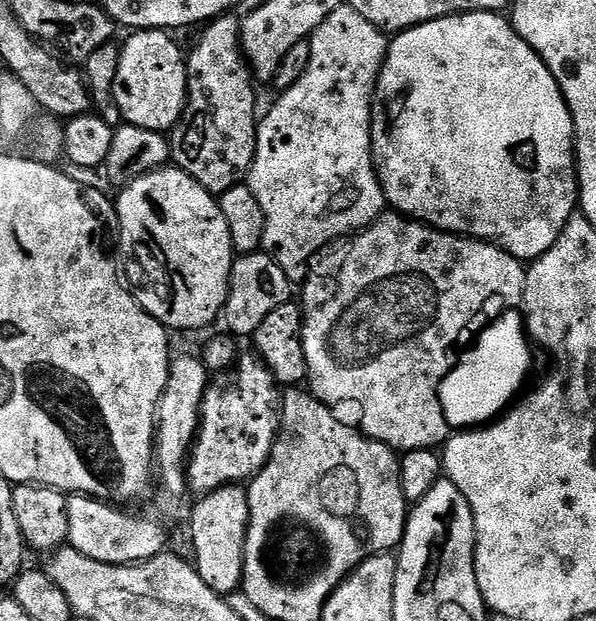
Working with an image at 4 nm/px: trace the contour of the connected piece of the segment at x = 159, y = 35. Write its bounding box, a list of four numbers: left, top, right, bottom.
[113,30,187,131]

